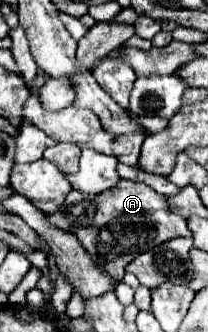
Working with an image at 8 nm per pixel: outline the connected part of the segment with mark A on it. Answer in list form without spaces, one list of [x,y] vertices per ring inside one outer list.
[[[119,180],[119,184],[97,196],[85,196],[75,188],[67,194],[63,206],[69,214],[77,216],[73,234],[81,240],[89,256],[101,264],[115,280],[121,280],[125,266],[133,262],[141,252],[155,248],[175,236],[191,236],[185,218],[173,214],[165,202],[165,196],[157,194],[153,188],[133,180]]]

